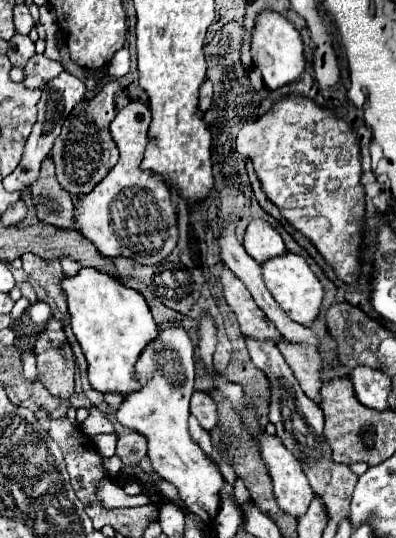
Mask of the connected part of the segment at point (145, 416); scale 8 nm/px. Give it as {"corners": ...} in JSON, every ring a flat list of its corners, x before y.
{"corners":[[170,324,168,328,160,328,158,336,144,346,134,368,134,378,140,382,140,390,122,398,116,410,116,420,122,426,146,436,148,458,154,472,158,472,164,480,172,482,180,490,184,504,194,514,210,522,220,510,220,488,224,478,220,476,216,464,212,464,212,460,188,434,188,402,194,392,196,370,192,352,192,340,182,326]]}

